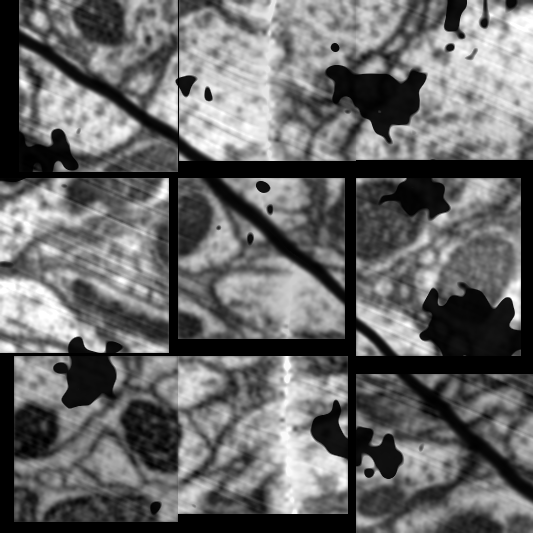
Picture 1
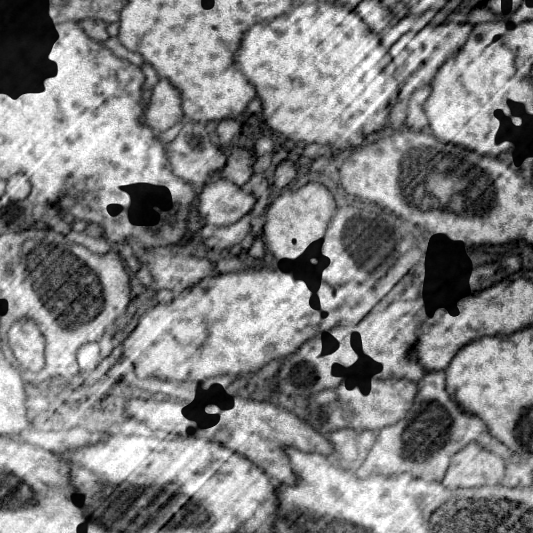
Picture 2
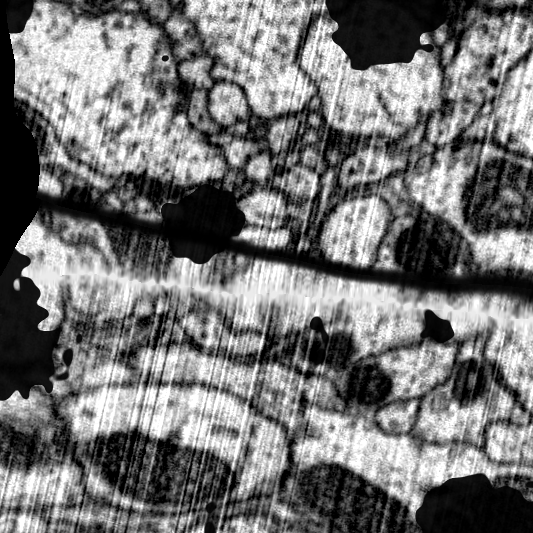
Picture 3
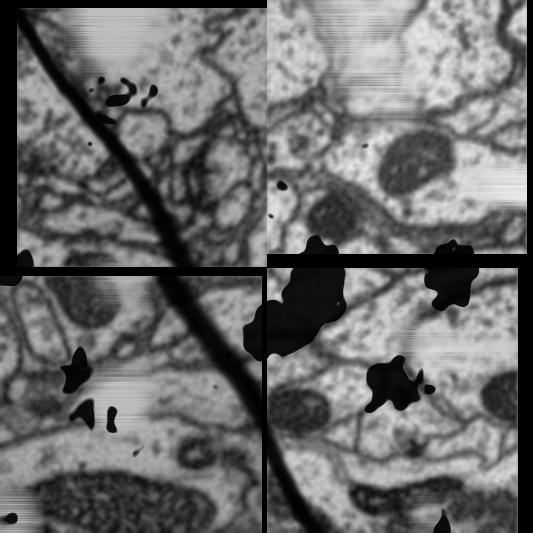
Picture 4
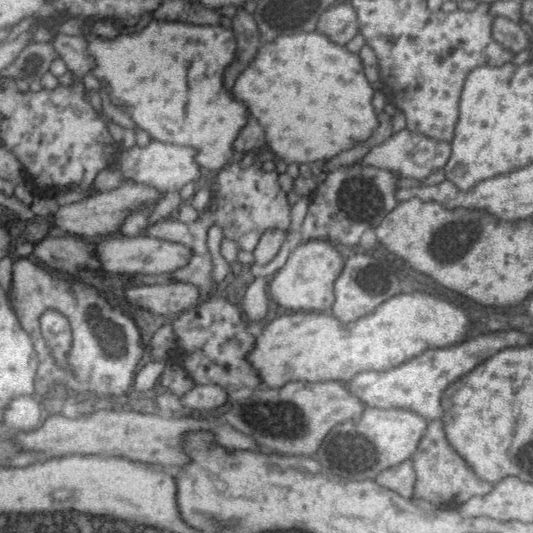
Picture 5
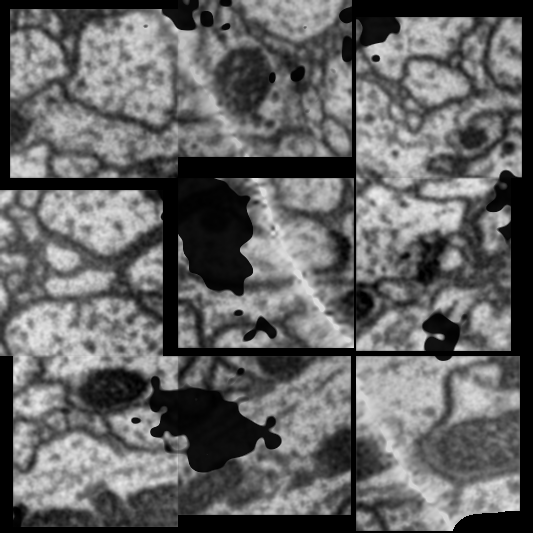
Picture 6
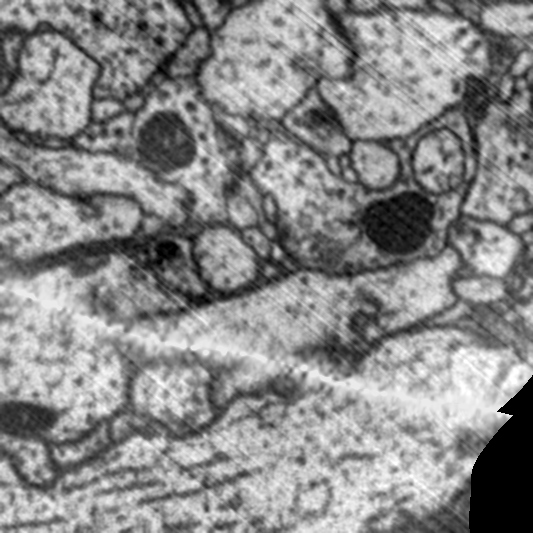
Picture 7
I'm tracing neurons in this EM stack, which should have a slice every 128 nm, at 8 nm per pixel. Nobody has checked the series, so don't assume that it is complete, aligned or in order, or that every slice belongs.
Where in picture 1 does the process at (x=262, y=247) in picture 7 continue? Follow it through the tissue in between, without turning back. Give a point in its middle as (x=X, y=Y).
(x=297, y=137)

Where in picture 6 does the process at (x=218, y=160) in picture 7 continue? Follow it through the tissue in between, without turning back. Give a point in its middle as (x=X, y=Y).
(x=249, y=86)

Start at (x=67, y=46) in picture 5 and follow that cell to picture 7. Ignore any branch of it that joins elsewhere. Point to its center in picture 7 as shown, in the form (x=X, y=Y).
(x=514, y=18)

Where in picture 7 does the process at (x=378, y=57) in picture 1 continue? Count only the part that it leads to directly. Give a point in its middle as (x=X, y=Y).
(x=378, y=167)

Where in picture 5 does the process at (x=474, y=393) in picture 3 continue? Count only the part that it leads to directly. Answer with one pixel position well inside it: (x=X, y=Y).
(x=441, y=477)

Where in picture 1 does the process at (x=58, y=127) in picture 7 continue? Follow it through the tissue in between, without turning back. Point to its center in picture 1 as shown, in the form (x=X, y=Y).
(x=91, y=101)

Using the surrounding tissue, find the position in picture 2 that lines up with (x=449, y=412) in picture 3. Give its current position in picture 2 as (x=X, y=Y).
(x=402, y=442)

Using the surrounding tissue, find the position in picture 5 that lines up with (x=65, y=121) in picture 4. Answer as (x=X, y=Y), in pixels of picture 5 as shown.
(x=75, y=161)

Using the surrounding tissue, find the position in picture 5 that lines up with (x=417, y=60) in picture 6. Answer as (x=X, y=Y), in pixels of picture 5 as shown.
(x=170, y=147)

